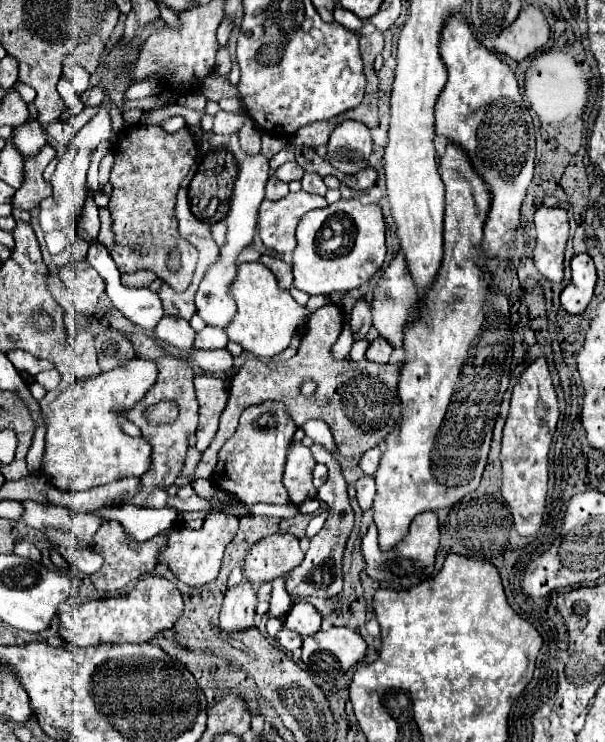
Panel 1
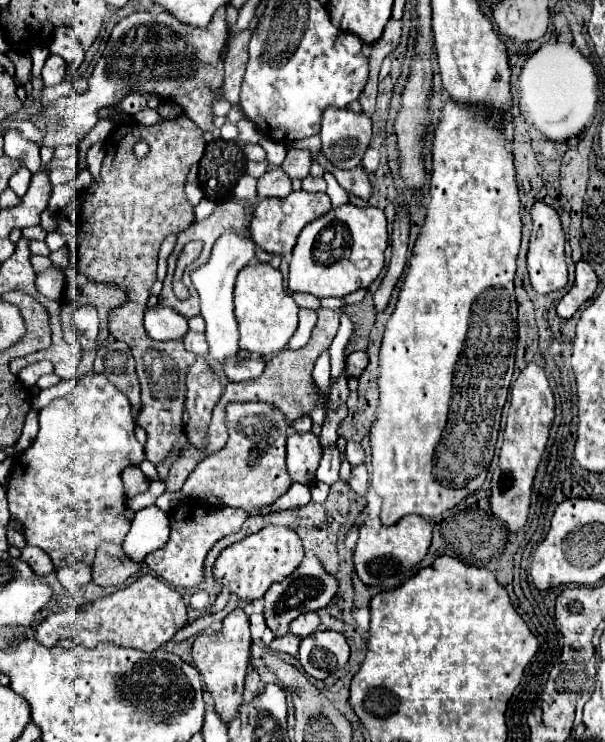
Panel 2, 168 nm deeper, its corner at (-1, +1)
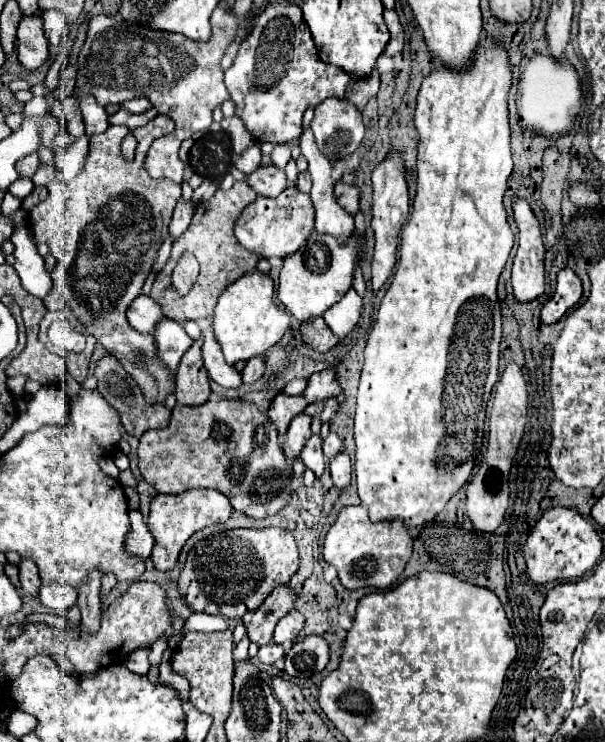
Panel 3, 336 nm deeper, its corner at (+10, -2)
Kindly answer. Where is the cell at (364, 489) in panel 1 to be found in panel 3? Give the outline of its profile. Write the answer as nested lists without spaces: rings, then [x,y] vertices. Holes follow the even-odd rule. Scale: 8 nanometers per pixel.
[[[339,452],[335,458],[331,458],[329,470],[331,470],[333,484],[337,488],[349,486],[349,482],[351,482],[351,460],[349,460],[347,452]]]

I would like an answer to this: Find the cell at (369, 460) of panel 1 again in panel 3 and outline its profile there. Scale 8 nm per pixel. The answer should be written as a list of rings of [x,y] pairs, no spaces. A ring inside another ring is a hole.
[[[329,432],[329,436],[323,440],[323,454],[325,454],[325,458],[329,460],[329,458],[333,458],[337,452],[341,452],[341,450],[345,450],[341,438],[339,438],[335,432]]]

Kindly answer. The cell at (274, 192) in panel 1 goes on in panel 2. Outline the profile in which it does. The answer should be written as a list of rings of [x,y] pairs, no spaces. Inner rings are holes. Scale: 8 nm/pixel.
[[[280,167],[268,169],[258,179],[258,195],[260,195],[260,199],[286,197],[290,191],[292,191],[292,181],[288,179],[288,175]]]

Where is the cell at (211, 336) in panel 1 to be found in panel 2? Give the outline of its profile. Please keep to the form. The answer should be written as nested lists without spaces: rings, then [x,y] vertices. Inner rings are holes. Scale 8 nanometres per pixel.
[[[188,331],[188,335],[184,337],[184,345],[186,345],[186,349],[190,349],[196,355],[206,355],[208,353],[208,341],[206,341],[204,333]]]

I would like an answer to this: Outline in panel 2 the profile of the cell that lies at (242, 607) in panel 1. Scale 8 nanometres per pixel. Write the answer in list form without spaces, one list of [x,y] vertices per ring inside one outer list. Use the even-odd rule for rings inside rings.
[[[234,609],[224,617],[222,629],[218,631],[218,635],[200,635],[196,639],[196,643],[192,645],[192,657],[194,657],[196,669],[204,679],[206,691],[212,693],[212,697],[214,697],[220,719],[226,723],[238,715],[238,707],[242,701],[244,675],[246,675],[250,645],[252,645],[248,625],[250,625],[248,615],[242,609]]]

